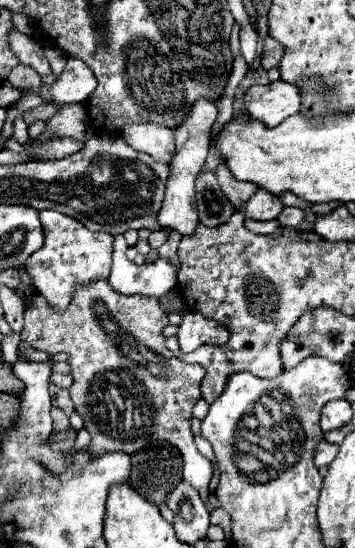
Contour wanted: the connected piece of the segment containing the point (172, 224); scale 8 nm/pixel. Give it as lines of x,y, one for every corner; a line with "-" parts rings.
219,94
213,100
211,98
199,98
193,104
193,108
187,114
187,118
177,128
173,128
173,136
175,136
175,144
177,144
177,154
175,154
175,158
171,162
171,176
167,180
165,200
163,200
163,206
159,210
159,224
163,228
177,230
183,236
191,236
195,232
197,224
199,224
197,202
195,202
195,178
199,176
199,172
203,168
203,162
207,158
207,152
209,152
209,142
211,142
209,130
211,130
213,122
217,120
217,114
219,114
217,100
221,96
223,94

